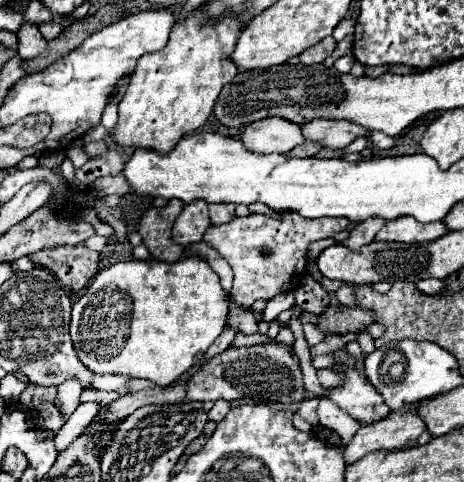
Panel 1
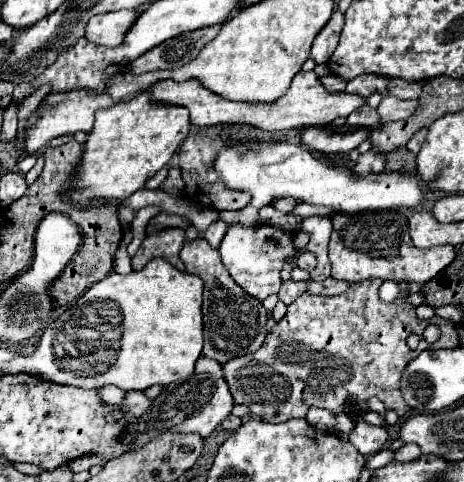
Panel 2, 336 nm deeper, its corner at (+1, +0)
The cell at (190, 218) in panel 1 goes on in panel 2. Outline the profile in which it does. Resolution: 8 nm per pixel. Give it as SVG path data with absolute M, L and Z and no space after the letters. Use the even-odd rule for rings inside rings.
M204 238L184 242L180 250L180 260L190 274L196 274L204 280L204 356L218 360L220 364L256 352L266 338L266 320L268 314L260 300L246 294L224 268L218 250L210 248Z

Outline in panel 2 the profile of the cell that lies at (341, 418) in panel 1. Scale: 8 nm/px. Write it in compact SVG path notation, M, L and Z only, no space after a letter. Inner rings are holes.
M360 420L360 422L356 422L348 440L356 446L356 450L360 454L372 456L384 448L384 444L388 440L388 432L386 432L386 428L378 428L378 426L368 424L366 420Z

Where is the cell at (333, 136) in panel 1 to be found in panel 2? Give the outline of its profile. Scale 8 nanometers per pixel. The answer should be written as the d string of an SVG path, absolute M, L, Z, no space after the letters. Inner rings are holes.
M388 94L382 98L376 112L380 116L380 124L388 124L388 122L408 118L416 110L416 106L418 106L418 100L400 100L400 98Z

